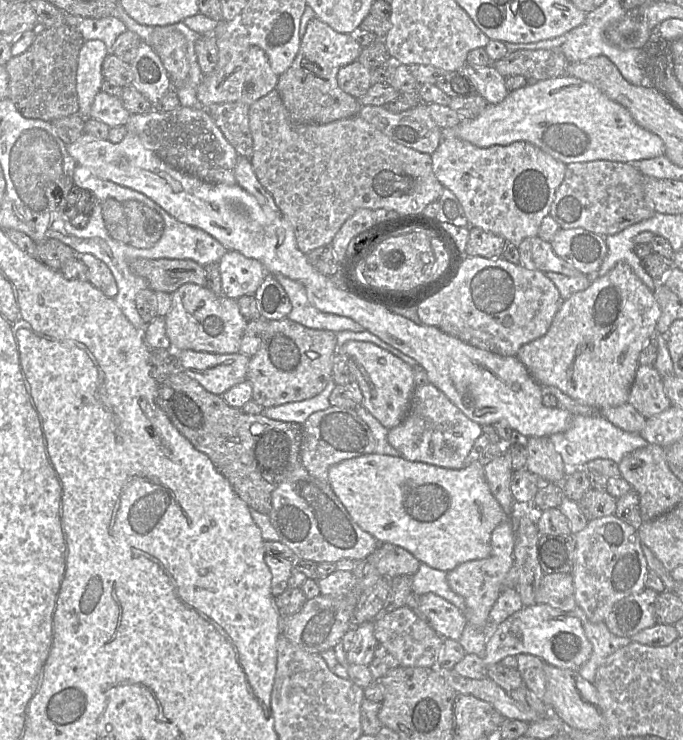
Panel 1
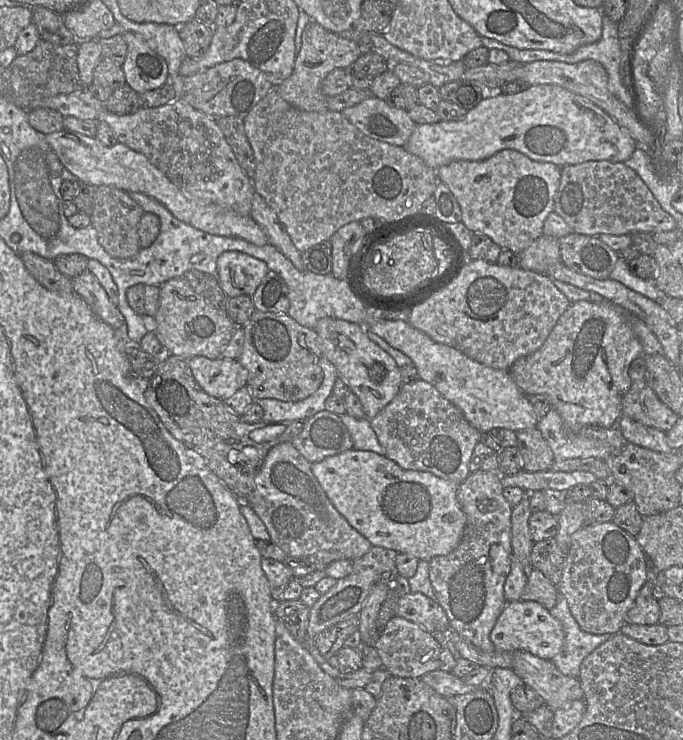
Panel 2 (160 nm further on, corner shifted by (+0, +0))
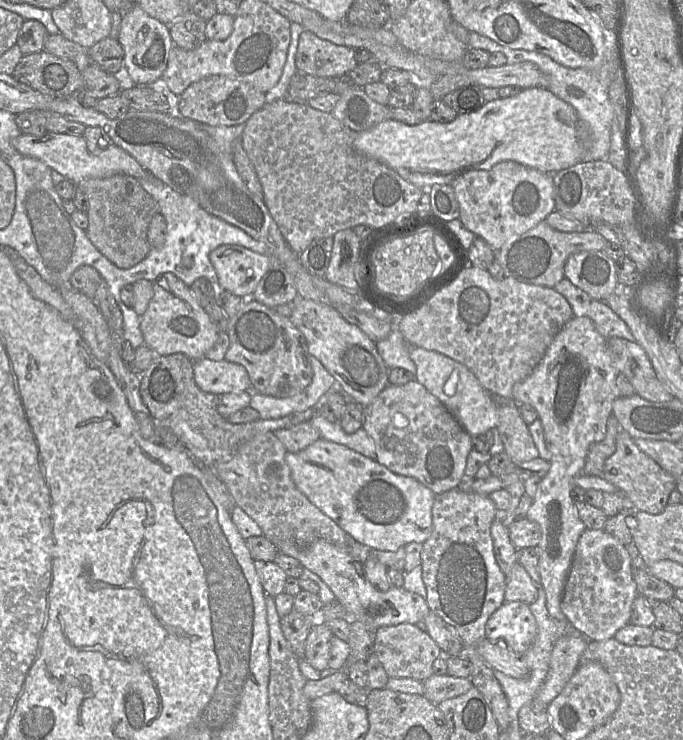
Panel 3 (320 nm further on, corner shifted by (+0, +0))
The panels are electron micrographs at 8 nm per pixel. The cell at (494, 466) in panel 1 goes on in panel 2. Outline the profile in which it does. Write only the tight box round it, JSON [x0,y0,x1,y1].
[428,469,513,653]

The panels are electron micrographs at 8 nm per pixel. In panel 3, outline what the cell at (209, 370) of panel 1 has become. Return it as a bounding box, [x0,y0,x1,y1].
[193,358,252,395]

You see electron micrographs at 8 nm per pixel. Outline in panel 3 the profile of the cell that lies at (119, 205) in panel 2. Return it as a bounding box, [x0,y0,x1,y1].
[79,173,160,269]

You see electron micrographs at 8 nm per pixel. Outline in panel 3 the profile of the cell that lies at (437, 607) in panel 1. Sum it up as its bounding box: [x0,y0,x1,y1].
[276,539,430,630]

